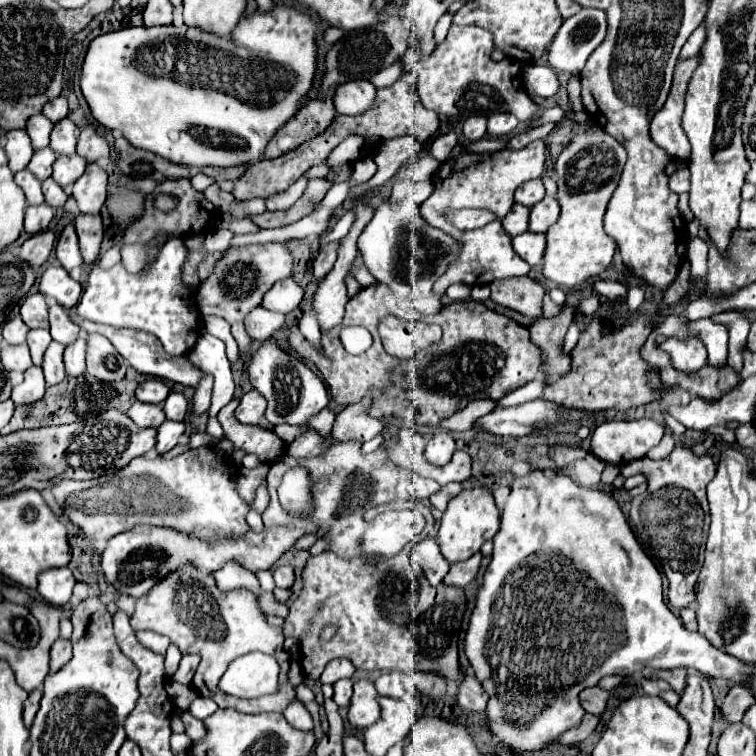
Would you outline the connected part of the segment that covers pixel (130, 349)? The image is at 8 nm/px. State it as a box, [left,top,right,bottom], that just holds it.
[77,319,203,387]

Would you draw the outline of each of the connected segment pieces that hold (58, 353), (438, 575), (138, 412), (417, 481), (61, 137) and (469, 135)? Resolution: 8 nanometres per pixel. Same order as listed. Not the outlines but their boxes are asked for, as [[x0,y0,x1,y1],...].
[[43,341,65,385],[411,537,449,585],[127,401,165,427],[411,473,441,501],[49,117,77,155],[463,115,487,141]]

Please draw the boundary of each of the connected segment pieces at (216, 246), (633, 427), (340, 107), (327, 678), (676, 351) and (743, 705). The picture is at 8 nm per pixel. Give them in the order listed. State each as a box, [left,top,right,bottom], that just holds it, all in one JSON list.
[[205,229,233,253],[591,419,665,467],[333,79,377,115],[319,659,355,683],[659,339,707,375],[719,685,755,723]]

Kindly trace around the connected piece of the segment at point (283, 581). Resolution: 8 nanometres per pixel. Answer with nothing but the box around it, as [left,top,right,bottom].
[273,565,295,587]

